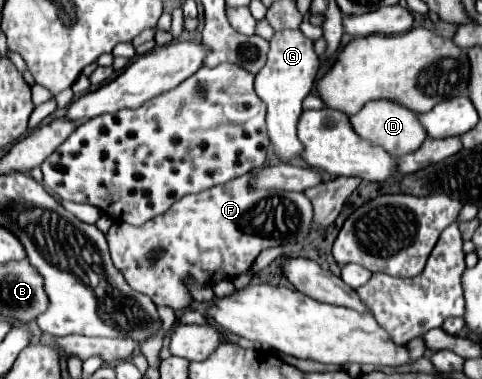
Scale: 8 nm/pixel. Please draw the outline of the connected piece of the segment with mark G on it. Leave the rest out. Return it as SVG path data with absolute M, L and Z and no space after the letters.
M301 30L293 32L275 32L271 38L271 50L267 64L255 76L255 92L267 104L267 134L273 144L273 152L279 162L289 164L295 158L301 158L303 144L297 138L297 122L303 114L303 100L311 92L317 72L319 72L319 58L313 50L313 40L305 38Z

